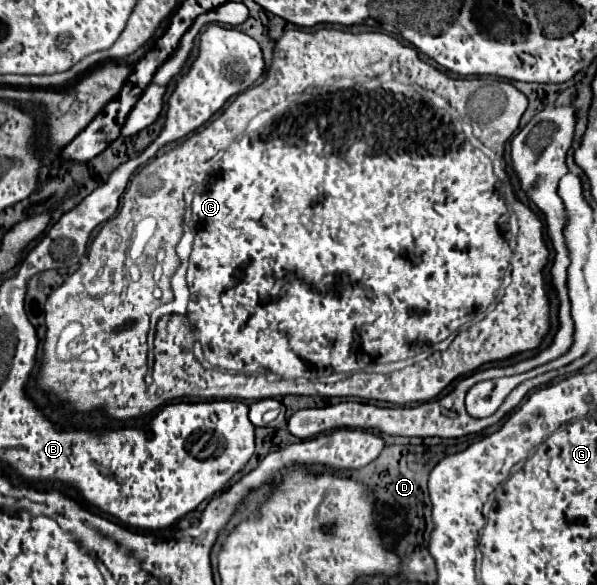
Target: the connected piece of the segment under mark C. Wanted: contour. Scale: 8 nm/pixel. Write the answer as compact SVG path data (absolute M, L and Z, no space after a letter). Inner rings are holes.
M300 28L288 30L274 46L272 66L262 84L250 86L248 90L238 94L230 102L230 106L226 110L222 110L222 114L216 120L207 123L202 130L196 130L174 149L152 158L146 166L142 166L132 176L128 188L122 194L122 208L118 210L116 218L110 218L100 228L100 234L92 240L88 256L86 256L88 260L84 260L84 264L72 276L68 276L66 282L62 286L58 286L46 300L48 332L46 332L46 342L44 342L44 366L40 370L38 386L48 390L50 394L54 394L58 398L58 402L68 404L70 412L88 412L94 408L102 408L108 416L118 418L118 420L140 417L142 414L140 408L142 408L142 402L146 396L144 370L146 370L146 352L148 352L146 338L148 338L148 330L150 330L150 314L160 304L174 300L170 281L174 270L180 264L178 256L174 256L174 254L176 254L176 246L186 230L194 232L194 250L190 254L190 266L186 272L190 298L192 298L190 300L190 320L188 320L188 316L173 314L162 317L157 323L156 342L154 342L153 349L152 384L148 386L148 394L152 394L152 398L158 398L158 402L160 402L158 406L166 404L174 398L184 398L184 396L204 400L220 400L220 398L264 400L264 398L276 398L276 396L286 396L286 394L358 396L364 400L380 400L380 402L392 402L392 404L402 406L408 402L426 402L426 400L436 398L454 378L470 374L472 370L480 368L486 362L504 360L504 358L510 358L512 354L534 350L548 332L548 314L550 314L550 306L548 306L546 290L544 290L544 276L542 276L542 268L546 266L546 256L548 256L548 248L544 246L544 238L542 238L542 222L527 205L514 202L513 209L518 216L520 232L516 236L514 272L512 272L511 282L512 268L506 272L510 256L512 256L510 244L506 240L510 214L508 214L508 206L506 206L504 198L496 194L496 184L500 180L503 183L507 182L505 179L509 179L504 160L504 144L518 128L526 106L528 106L526 96L512 82L500 82L498 78L494 80L494 77L487 76L452 78L452 76L440 72L438 68L422 62L415 48L400 44L394 36L390 36L386 32L368 32L368 30L352 30L352 28L342 28L342 30L340 28L320 28L316 32L304 32ZM358 136L378 136L378 150L374 146L370 146L364 138L358 138ZM106 294L114 296L114 302L108 302L108 304L114 304L114 310L112 310L114 320L100 318L100 310L104 304L102 298L106 298ZM472 314L474 314L472 321L465 327L478 319L484 318L484 320L480 320L478 324L472 324L466 330L460 330L458 336L452 334L458 326L468 322ZM448 334L451 335L443 342L432 346L434 350L442 352L428 356L424 362L406 366L406 368L390 372L390 374L375 374L376 358L382 362L404 360L404 358L410 358L412 354L416 354L418 346L430 346ZM196 340L200 340L200 344L202 344L207 365L202 366L198 362L198 358L192 354L192 346Z

